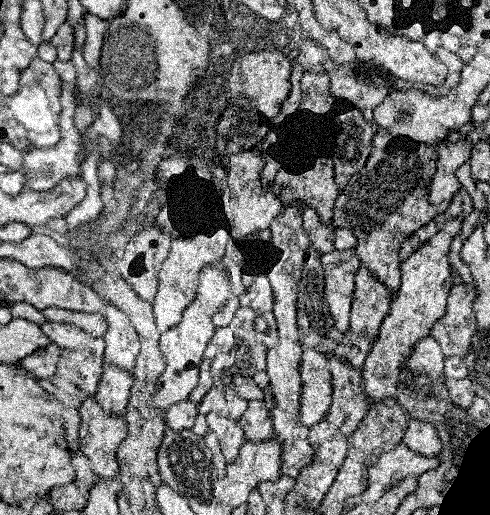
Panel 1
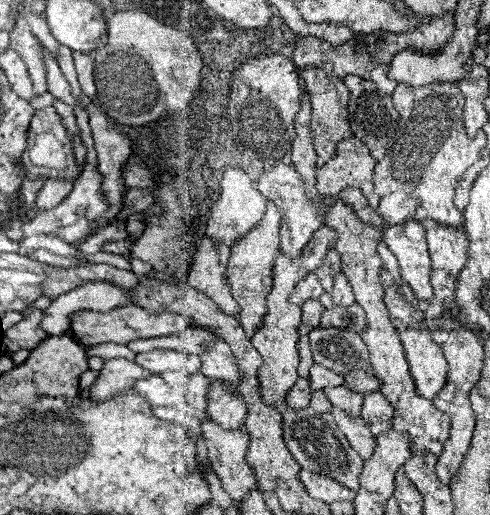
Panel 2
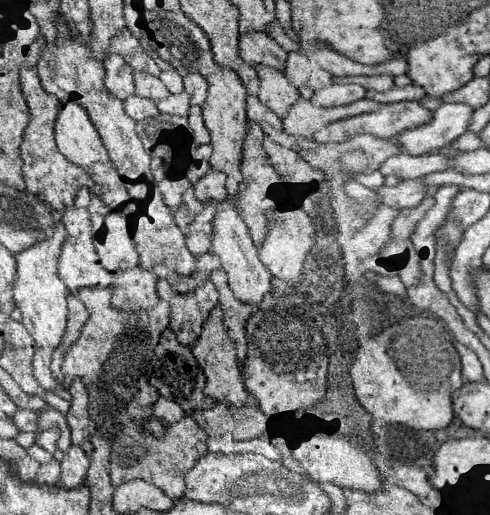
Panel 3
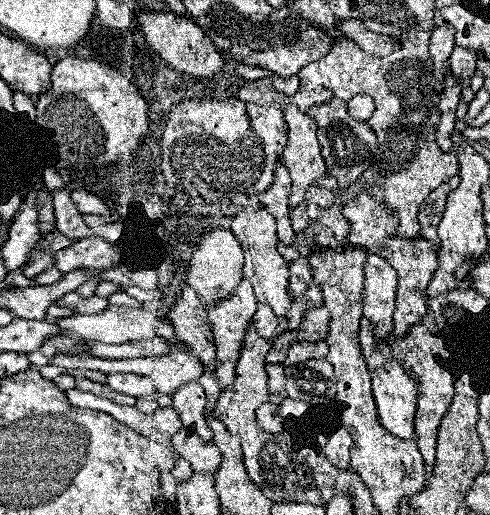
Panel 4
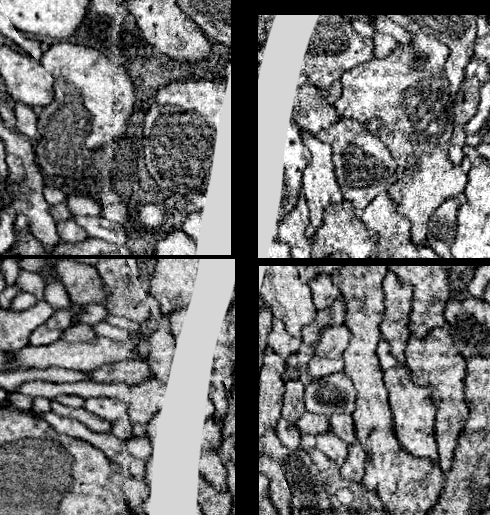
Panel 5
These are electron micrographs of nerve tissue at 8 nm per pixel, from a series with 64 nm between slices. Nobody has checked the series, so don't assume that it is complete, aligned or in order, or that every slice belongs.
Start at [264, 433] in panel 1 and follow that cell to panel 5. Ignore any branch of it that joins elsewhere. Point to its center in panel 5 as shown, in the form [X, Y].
[353, 469]

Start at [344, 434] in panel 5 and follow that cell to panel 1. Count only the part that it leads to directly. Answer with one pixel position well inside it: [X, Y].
[247, 388]

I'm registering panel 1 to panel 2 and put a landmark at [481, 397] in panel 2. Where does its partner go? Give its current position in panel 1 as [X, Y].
[356, 446]

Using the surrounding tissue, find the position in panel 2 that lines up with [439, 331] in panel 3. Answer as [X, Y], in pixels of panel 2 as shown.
[108, 109]

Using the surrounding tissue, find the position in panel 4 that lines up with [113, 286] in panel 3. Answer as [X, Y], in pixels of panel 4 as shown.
[388, 240]

